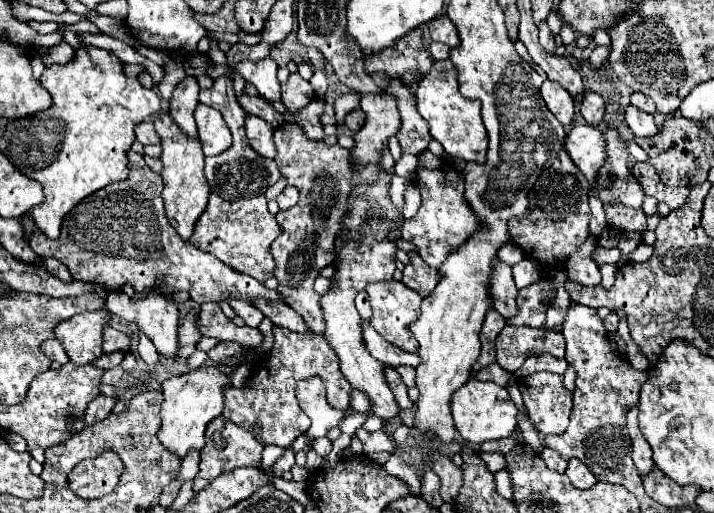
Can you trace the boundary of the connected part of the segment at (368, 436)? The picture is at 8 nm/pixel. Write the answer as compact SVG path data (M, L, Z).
M357 428L355 436L361 440L363 450L367 456L375 454L375 452L397 452L397 444L391 438L373 438L373 432L367 432L365 428Z

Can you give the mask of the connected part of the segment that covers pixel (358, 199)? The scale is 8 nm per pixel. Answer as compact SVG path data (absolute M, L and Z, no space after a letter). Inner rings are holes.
M381 172L379 182L369 188L355 188L351 196L351 212L345 218L345 226L349 232L341 234L337 240L337 274L331 278L333 288L323 294L323 312L325 312L325 338L329 340L331 348L337 352L341 360L341 372L349 380L353 388L359 388L369 394L371 408L375 416L383 420L395 420L401 410L397 410L393 394L385 384L385 376L381 372L383 364L377 364L369 352L365 352L365 344L361 344L361 316L355 308L355 296L365 290L371 282L385 282L393 278L395 272L395 242L385 232L393 224L393 220L401 218L401 212L389 204L389 176Z

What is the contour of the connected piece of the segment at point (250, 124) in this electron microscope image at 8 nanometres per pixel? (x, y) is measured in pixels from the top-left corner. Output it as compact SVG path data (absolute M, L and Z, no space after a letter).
M247 116L245 118L245 132L247 132L247 138L249 138L255 152L259 152L265 158L275 158L277 156L271 124L261 120L259 116Z

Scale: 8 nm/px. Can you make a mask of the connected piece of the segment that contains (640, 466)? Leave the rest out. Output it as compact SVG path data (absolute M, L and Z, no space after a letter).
M637 406L627 412L627 430L629 430L629 436L631 436L631 444L633 444L633 462L635 462L635 466L639 470L639 474L645 476L653 468L653 458L651 458L649 442L643 438L641 430L639 430L637 414L639 414Z

